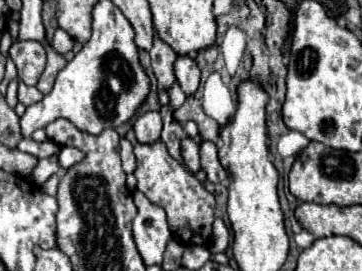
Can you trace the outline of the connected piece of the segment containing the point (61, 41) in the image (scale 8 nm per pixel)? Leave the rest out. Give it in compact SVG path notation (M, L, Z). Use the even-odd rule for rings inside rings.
M57 28L57 30L55 30L55 36L53 36L53 40L51 40L51 46L53 46L53 50L57 50L59 54L65 54L65 52L69 52L69 50L73 48L73 38L71 38L65 30Z

